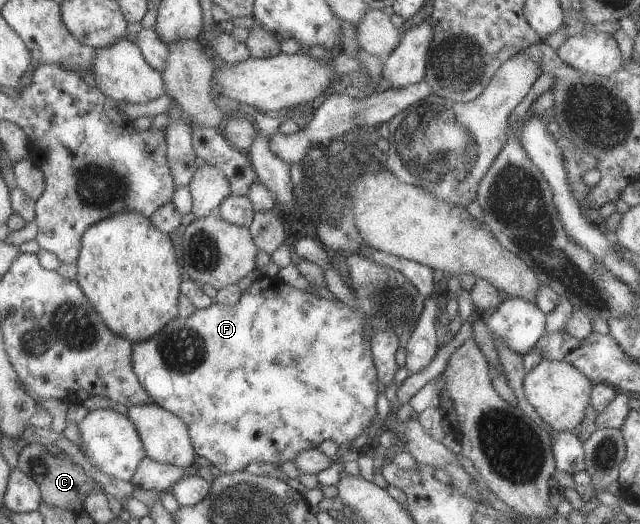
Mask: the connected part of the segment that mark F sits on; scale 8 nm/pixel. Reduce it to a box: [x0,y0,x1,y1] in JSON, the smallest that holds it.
[134,275,385,473]

